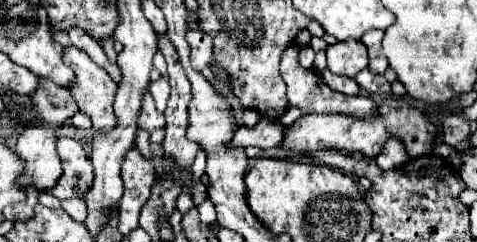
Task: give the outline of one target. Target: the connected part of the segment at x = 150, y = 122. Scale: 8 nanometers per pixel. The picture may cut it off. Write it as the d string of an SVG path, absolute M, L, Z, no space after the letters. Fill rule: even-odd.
M146 93L144 103L142 103L142 113L138 119L138 127L146 129L146 131L154 131L154 129L162 129L164 127L164 113L156 111L154 107L154 99L150 93Z

